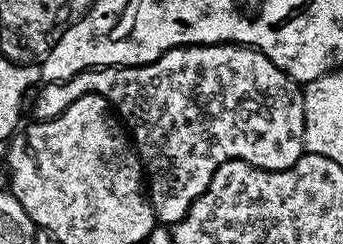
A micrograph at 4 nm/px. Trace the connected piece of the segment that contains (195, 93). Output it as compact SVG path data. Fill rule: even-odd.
M211 43L208 45L194 45L191 47L176 47L163 53L154 63L140 63L137 67L94 67L88 71L80 71L70 79L56 79L54 83L43 83L36 88L37 96L33 99L34 120L54 119L63 113L79 97L84 95L101 95L115 112L118 120L123 124L126 132L131 136L131 142L141 159L144 178L147 180L147 194L149 204L153 206L153 217L158 224L172 225L177 223L191 209L196 201L211 185L211 177L228 159L242 159L256 167L268 171L286 171L299 161L305 151L305 110L303 109L303 91L290 75L280 71L262 51L256 47L242 47L236 43Z

